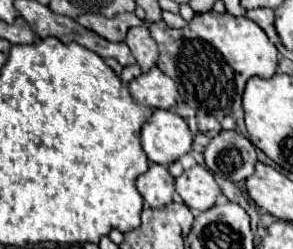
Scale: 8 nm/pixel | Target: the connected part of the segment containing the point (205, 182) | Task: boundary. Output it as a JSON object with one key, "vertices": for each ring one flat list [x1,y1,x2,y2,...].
{"vertices":[[194,165,192,169,184,171,176,179,176,191,194,213,212,207,216,203,216,197,220,195,220,187,214,175,202,165]]}

